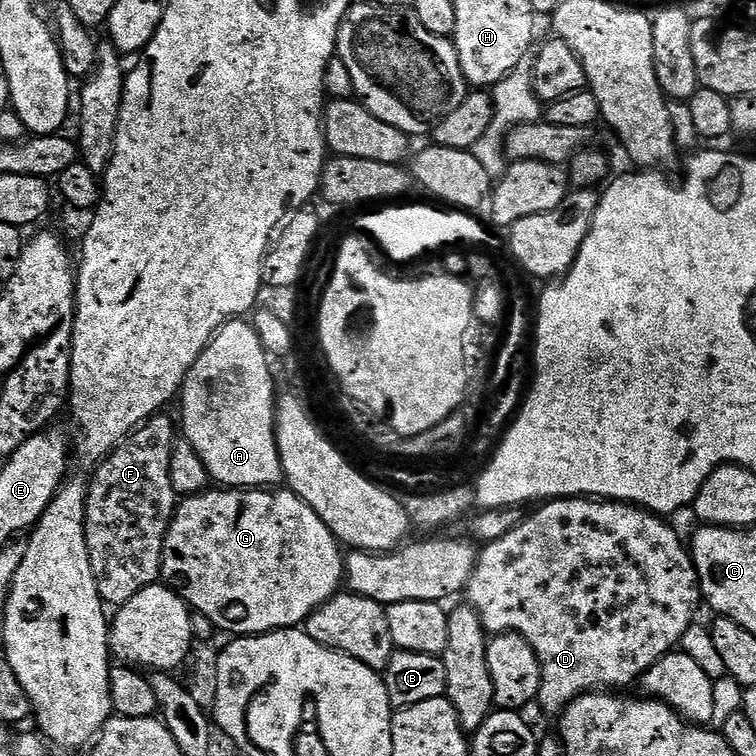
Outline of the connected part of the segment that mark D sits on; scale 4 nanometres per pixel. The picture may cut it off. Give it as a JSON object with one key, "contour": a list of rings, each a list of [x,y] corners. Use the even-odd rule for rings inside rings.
{"contour":[[[595,498],[550,500],[541,503],[536,510],[533,516],[532,513],[525,515],[522,523],[510,530],[506,538],[498,538],[479,549],[472,577],[468,579],[466,600],[478,614],[485,632],[516,632],[530,644],[542,670],[538,708],[546,715],[556,718],[572,701],[586,695],[587,692],[624,690],[627,689],[624,688],[627,684],[635,685],[648,668],[673,651],[686,634],[686,630],[693,627],[695,620],[692,619],[695,618],[696,611],[702,608],[702,593],[691,551],[686,547],[685,541],[684,544],[680,541],[679,534],[668,525],[671,523],[657,516],[655,512],[648,512],[645,508],[636,507],[635,504],[621,504]]]}

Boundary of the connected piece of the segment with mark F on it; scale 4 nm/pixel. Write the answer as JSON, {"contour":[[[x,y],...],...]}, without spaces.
{"contour":[[[168,414],[154,415],[95,465],[96,473],[87,481],[86,550],[105,605],[130,602],[138,590],[161,579],[162,550],[178,503],[174,486],[170,486],[170,454],[177,439],[177,425],[172,425]]]}

